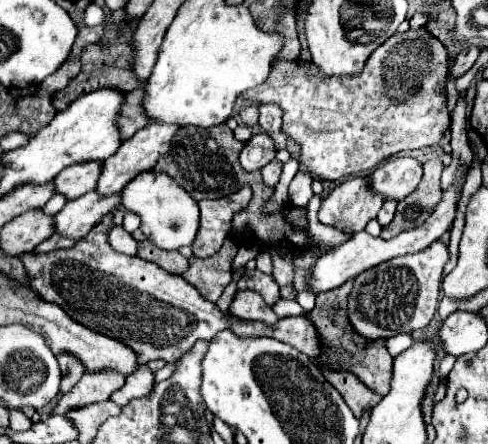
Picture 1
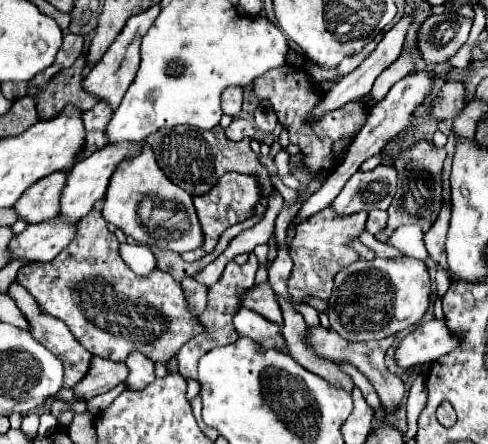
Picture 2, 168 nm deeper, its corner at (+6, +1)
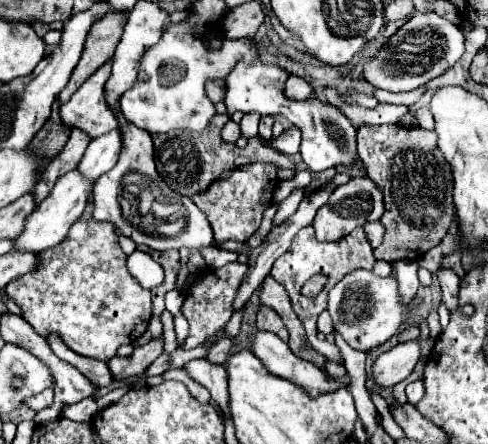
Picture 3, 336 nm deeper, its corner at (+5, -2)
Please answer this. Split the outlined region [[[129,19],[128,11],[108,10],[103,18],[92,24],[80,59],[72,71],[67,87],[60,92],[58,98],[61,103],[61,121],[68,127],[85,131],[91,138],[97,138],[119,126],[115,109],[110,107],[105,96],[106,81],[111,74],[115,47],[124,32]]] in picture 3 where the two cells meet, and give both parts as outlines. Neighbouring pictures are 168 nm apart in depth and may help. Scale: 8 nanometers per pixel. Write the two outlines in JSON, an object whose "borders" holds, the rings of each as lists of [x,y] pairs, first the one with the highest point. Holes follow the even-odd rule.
{"borders":[[[[108,10],[103,18],[92,24],[80,59],[72,71],[67,87],[60,92],[59,103],[64,104],[70,100],[74,92],[81,87],[94,72],[113,58],[115,47],[124,32],[129,19],[128,11]]],[[[110,58],[74,92],[68,102],[61,104],[62,123],[85,131],[91,138],[100,137],[119,126],[115,109],[110,107],[105,96],[112,64],[113,58]]]]}

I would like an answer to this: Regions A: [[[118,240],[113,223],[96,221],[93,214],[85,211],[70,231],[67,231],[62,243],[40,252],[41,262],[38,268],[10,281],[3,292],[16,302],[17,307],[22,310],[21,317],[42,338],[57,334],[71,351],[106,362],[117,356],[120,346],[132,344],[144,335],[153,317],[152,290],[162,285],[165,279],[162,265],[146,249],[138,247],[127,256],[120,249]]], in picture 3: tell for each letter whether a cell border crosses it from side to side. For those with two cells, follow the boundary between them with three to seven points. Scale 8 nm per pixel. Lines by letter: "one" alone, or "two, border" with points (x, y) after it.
A: two, border (127, 256), (126, 267), (128, 272), (144, 288), (148, 288), (151, 291)

